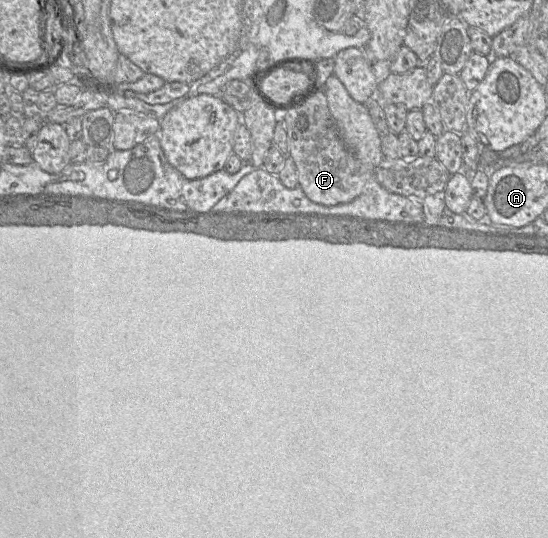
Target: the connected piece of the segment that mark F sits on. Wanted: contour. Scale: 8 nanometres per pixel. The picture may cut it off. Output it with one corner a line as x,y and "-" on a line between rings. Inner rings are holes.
314,86
313,89
309,92
309,94
300,102
300,104
288,110
283,117
284,117
284,127
286,129
287,136
288,136
288,148
289,148
288,156
290,156
293,159
297,167
298,183
299,183
298,185
300,185
300,187
302,188
302,190
304,191
304,193
307,195
309,199
311,199
314,202
324,204
324,205
336,205
336,204
346,203
346,202
349,202
355,199
357,196
359,196
363,192
368,181
370,181
371,179
375,179
374,177
375,170
371,169
371,165
367,165
363,161
361,161
344,144
339,134
339,131
337,129
337,126
335,124
335,121
330,114
327,98
323,90
320,89
319,86

